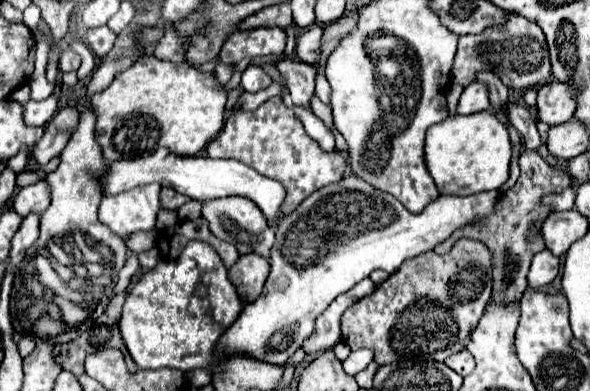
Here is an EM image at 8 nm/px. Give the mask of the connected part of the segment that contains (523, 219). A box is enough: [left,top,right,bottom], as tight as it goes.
[437,151,571,309]

